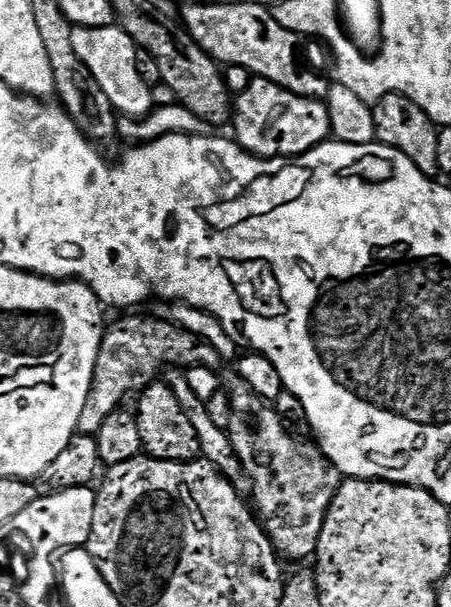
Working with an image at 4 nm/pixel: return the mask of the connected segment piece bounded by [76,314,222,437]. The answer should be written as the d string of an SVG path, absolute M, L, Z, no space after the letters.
M136 314L125 315L128 317L118 321L113 328L111 325L102 338L90 394L86 394L86 406L82 406L82 415L78 417L76 430L81 436L96 437L98 430L102 430L106 418L110 418L110 414L122 407L127 396L135 397L149 384L157 383L159 376L156 375L160 371L163 373L169 366L175 366L180 370L221 367L222 361L214 346L171 319L151 320L148 316L132 315Z

